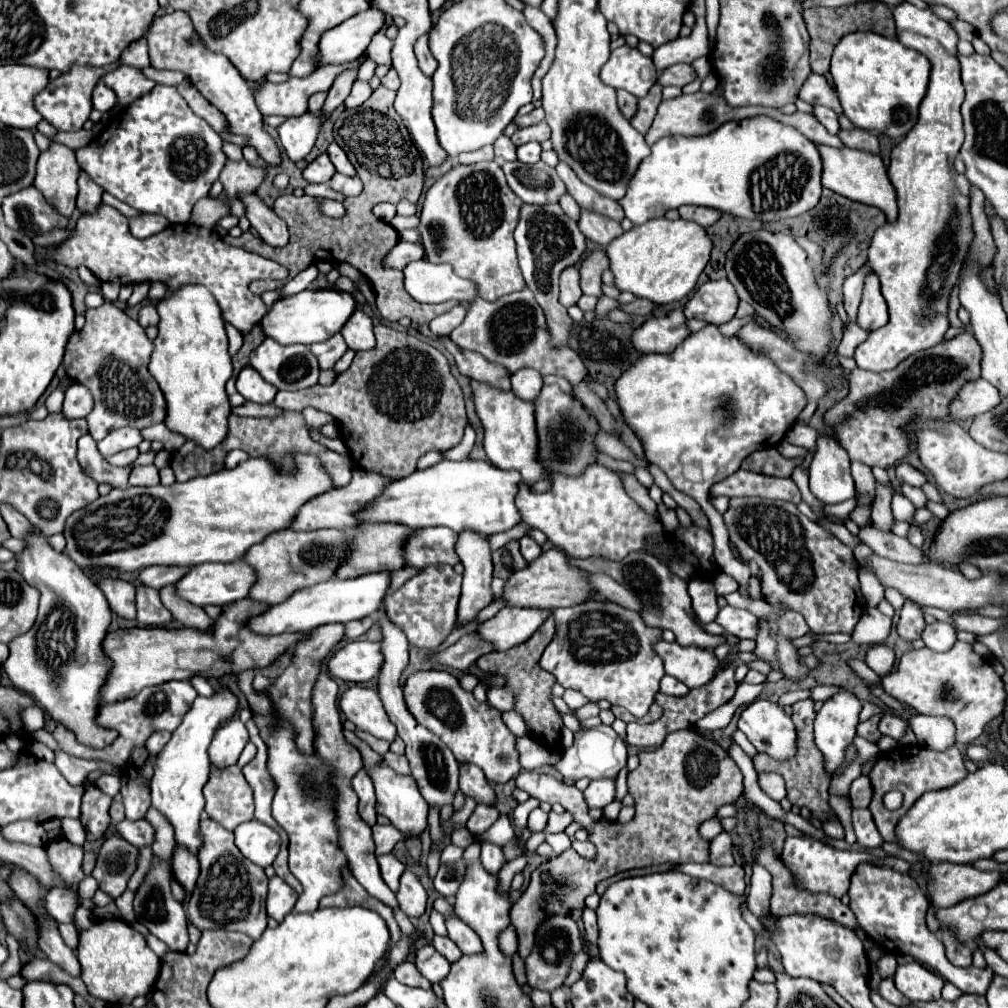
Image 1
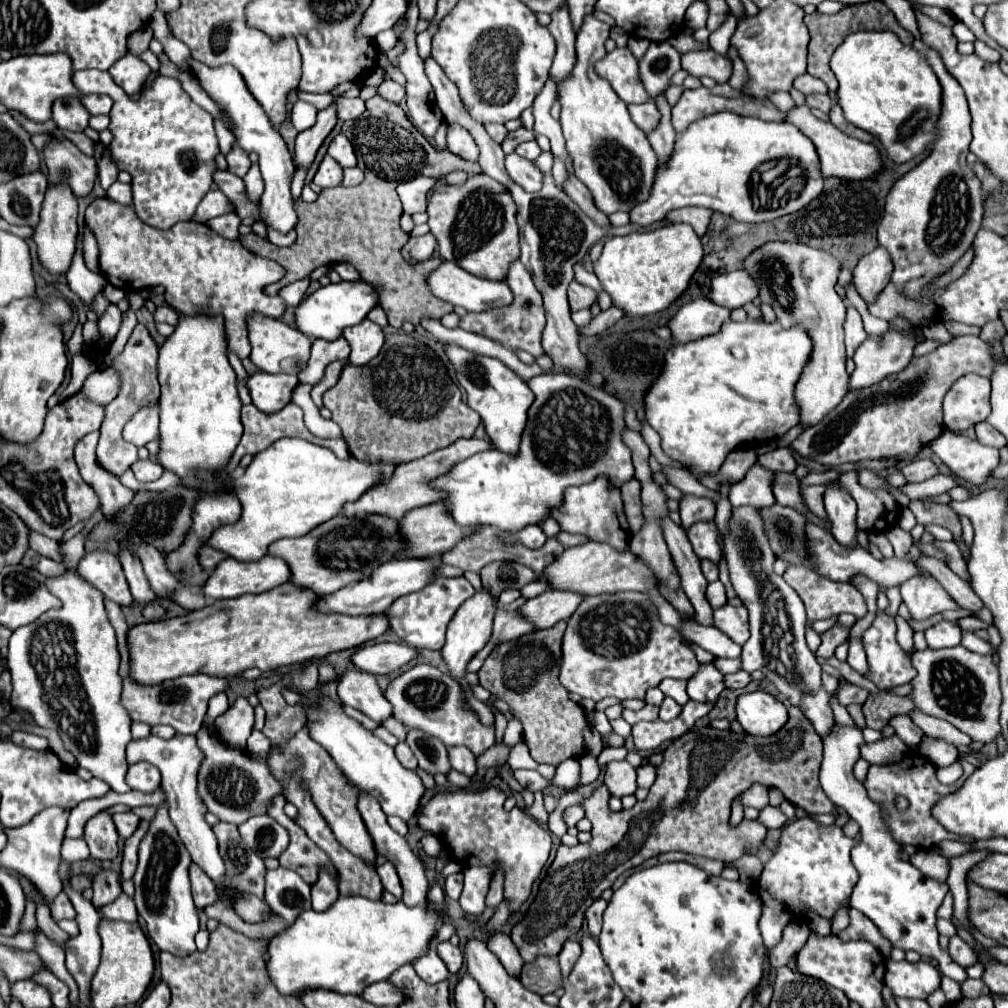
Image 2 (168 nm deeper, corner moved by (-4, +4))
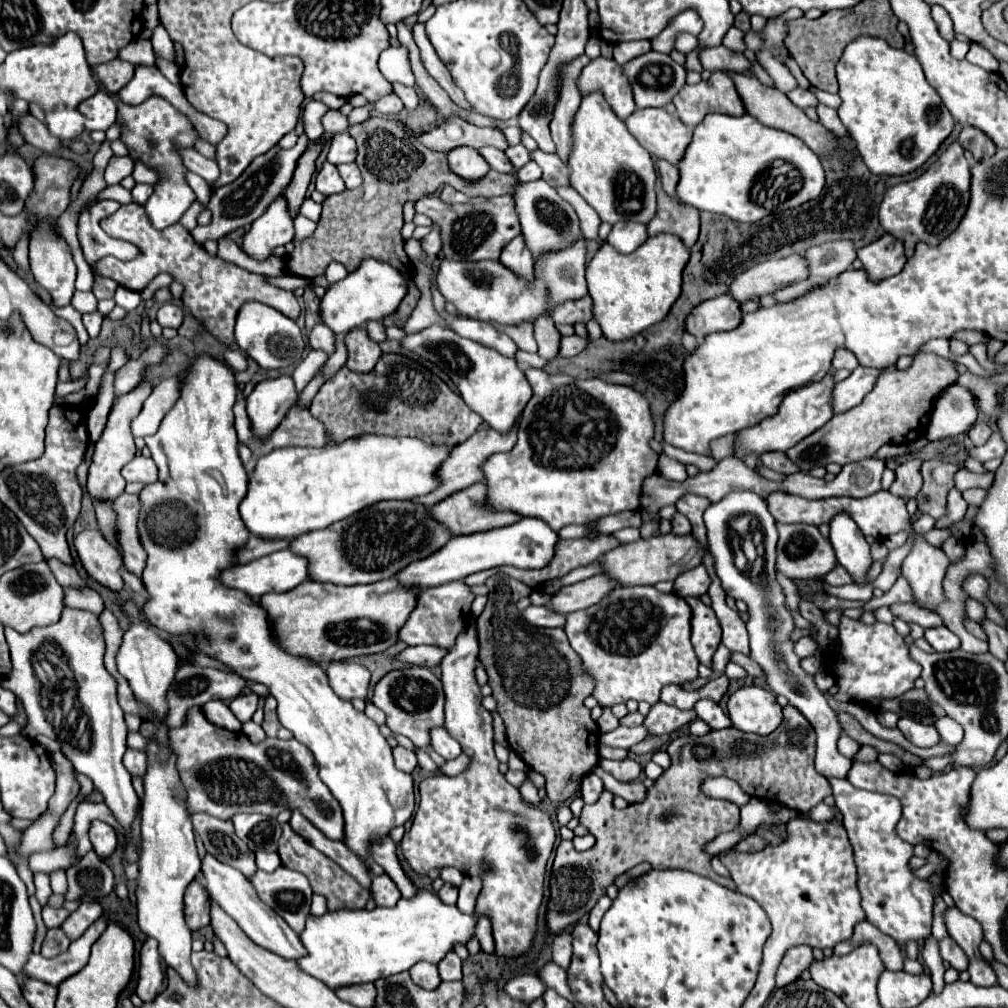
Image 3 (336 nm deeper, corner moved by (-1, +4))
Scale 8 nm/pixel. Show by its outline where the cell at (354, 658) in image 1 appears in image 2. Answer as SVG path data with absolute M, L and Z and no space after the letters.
M380 642L372 646L362 646L354 656L352 662L358 670L368 674L390 674L410 660L418 656L418 650L408 644L394 644L394 642Z

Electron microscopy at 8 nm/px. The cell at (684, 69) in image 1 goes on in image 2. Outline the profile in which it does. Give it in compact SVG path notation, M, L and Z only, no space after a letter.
M692 50L682 56L682 68L692 76L710 76L716 82L726 82L732 74L732 60L714 50Z

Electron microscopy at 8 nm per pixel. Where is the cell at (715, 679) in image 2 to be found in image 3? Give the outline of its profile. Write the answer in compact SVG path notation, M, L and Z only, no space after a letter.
M699 700L695 704L695 712L701 720L705 720L713 730L721 730L721 728L729 728L731 720L729 716L721 710L721 706L713 700Z

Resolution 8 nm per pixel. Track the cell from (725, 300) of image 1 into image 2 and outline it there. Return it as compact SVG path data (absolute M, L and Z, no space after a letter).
M746 270L720 274L712 280L712 290L708 298L718 302L720 306L734 310L758 298L758 284Z

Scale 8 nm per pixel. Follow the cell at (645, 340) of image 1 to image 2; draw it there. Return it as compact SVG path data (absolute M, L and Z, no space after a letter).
M698 298L682 306L682 310L670 320L668 326L676 342L690 342L696 338L704 338L708 334L716 334L728 318L728 308L708 298Z

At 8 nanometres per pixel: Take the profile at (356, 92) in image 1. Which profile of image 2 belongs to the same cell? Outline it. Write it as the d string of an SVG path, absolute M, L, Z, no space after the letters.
M340 98L336 102L336 116L342 122L358 118L362 114L362 110L364 110L364 102L360 98Z

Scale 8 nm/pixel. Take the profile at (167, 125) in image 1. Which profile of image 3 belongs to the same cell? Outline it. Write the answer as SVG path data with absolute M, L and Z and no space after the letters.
M119 94L111 96L117 104L117 124L121 124L121 142L127 146L131 160L141 160L159 176L159 182L153 186L153 194L145 204L145 212L151 226L163 230L171 224L177 224L187 212L187 208L195 202L195 192L185 180L187 168L183 166L181 152L193 148L195 142L201 140L199 132L195 130L193 122L185 114L179 114L175 106L171 106L171 102L167 102L165 98L147 98L147 102L139 106L123 106Z

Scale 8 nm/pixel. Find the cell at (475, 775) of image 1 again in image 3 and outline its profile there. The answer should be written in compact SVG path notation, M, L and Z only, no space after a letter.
M435 728L431 730L431 746L435 748L437 754L441 754L445 760L455 760L463 750L455 738L447 734L445 728Z

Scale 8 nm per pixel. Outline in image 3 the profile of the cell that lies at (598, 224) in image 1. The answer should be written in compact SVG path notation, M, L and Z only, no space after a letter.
M535 150L535 152L531 152L531 158L541 166L545 182L549 182L551 186L571 186L569 184L571 170L557 154L545 154L541 150Z

